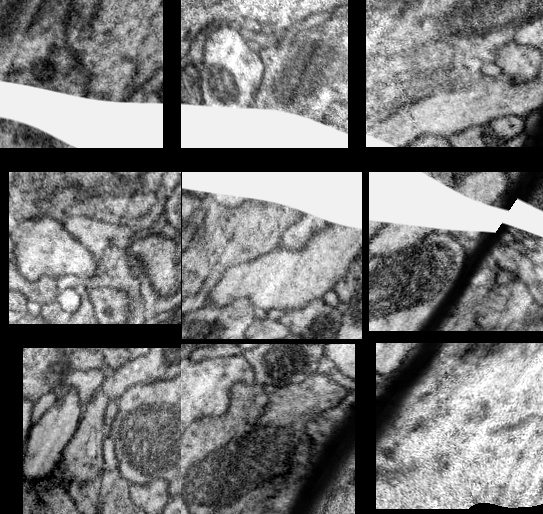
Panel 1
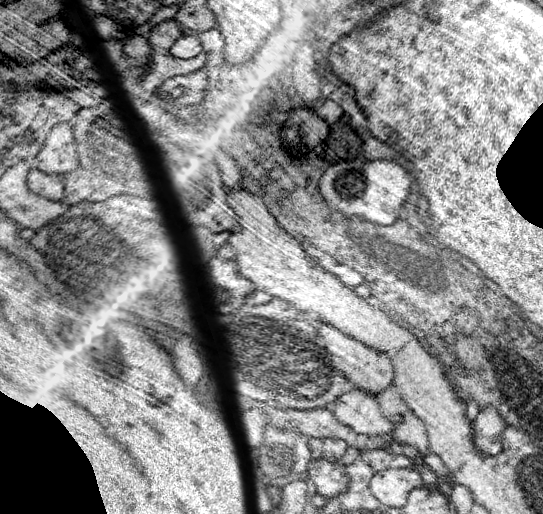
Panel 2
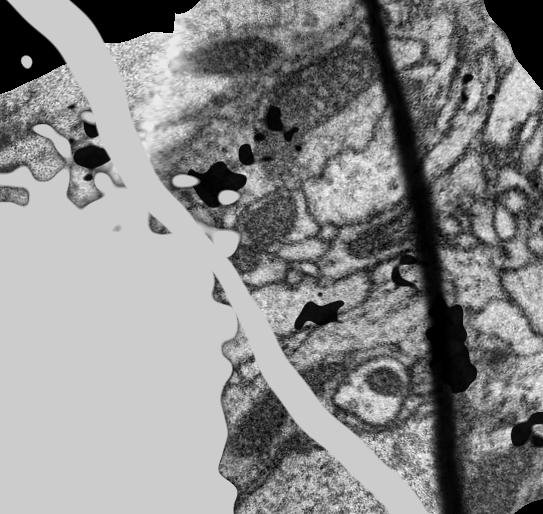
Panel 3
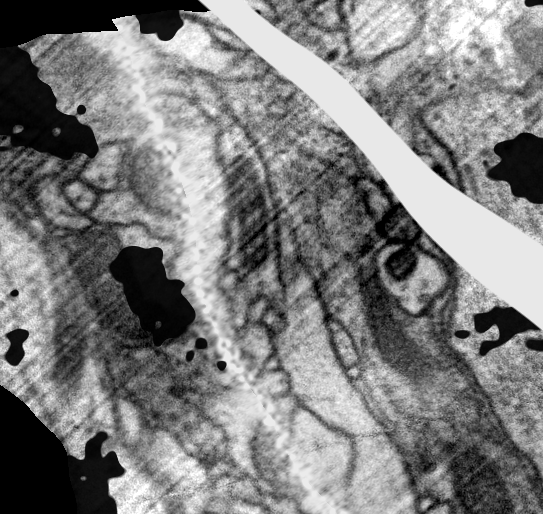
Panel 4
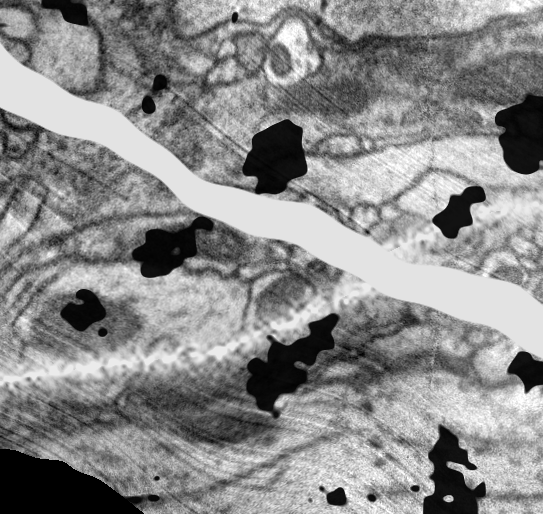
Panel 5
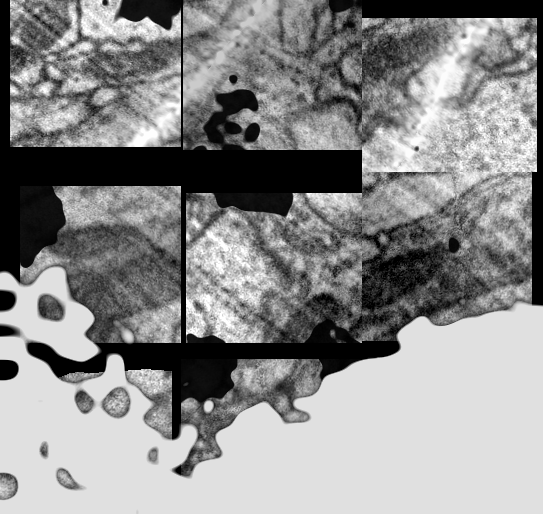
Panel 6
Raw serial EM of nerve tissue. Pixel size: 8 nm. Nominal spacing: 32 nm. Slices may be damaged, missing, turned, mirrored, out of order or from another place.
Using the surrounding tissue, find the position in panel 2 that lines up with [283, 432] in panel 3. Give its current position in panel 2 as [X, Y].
[414, 245]

